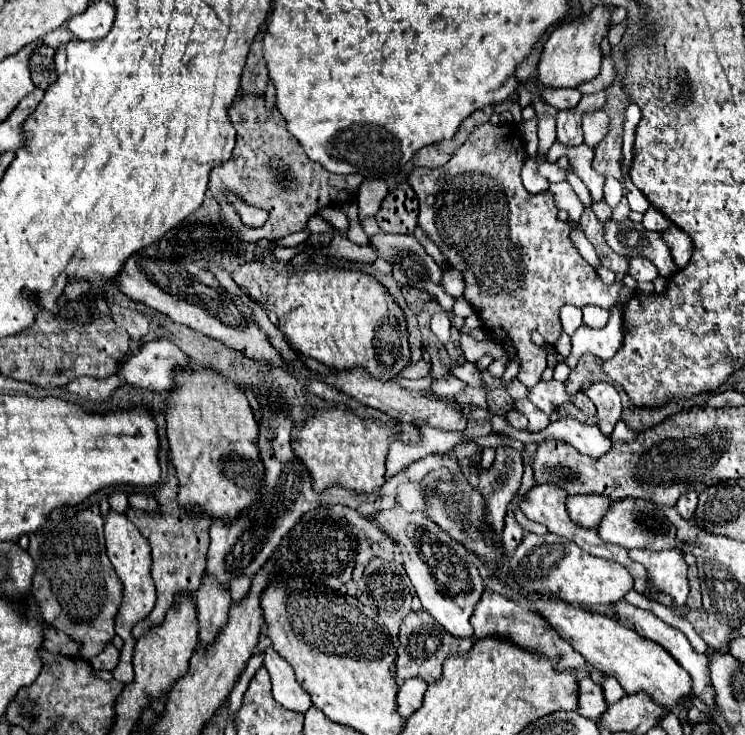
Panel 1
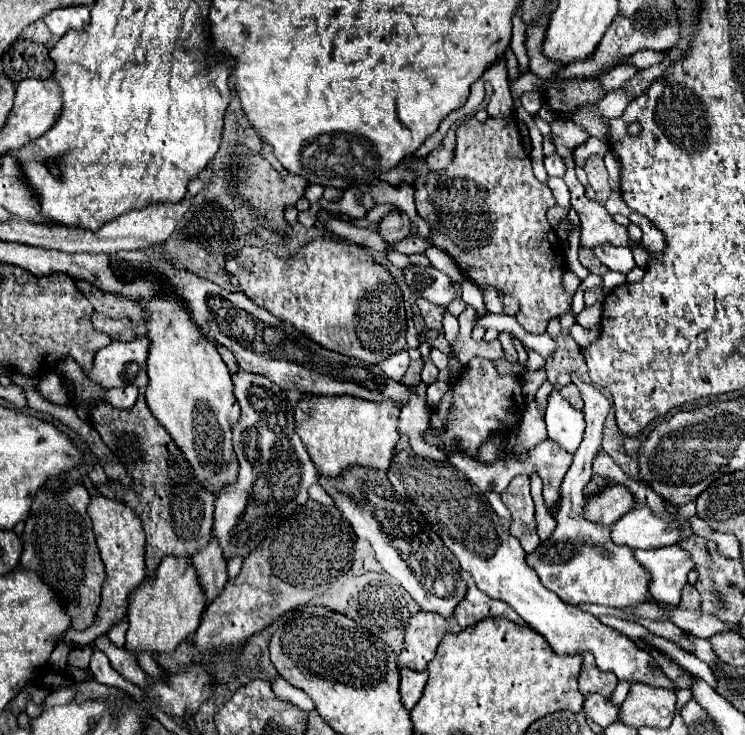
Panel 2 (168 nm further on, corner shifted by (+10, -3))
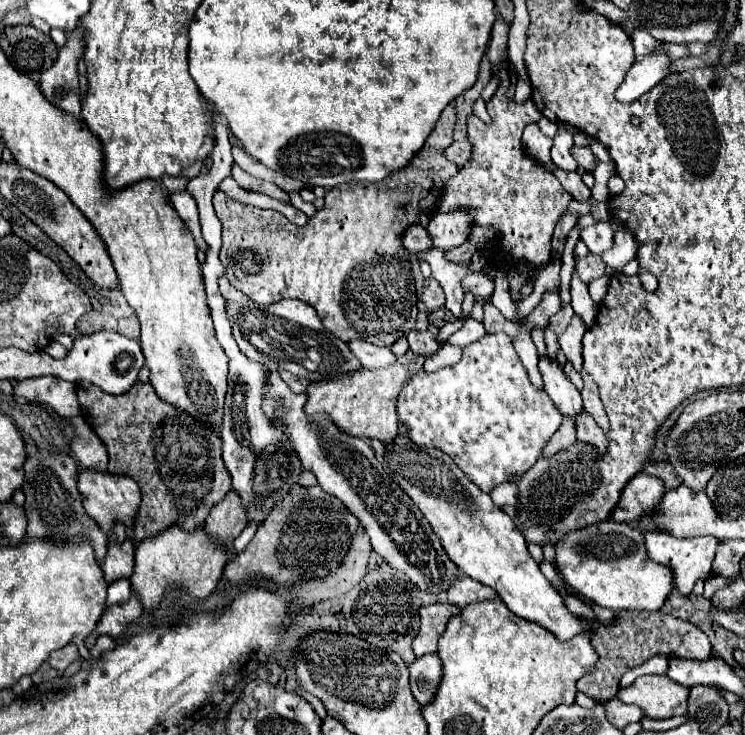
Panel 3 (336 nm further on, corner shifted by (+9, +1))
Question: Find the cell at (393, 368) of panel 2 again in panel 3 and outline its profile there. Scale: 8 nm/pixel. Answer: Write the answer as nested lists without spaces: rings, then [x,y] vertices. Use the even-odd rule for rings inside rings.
[[[351,340],[349,348],[361,360],[363,368],[387,368],[387,366],[395,364],[395,360],[397,360],[397,356],[393,354],[391,348],[379,348],[379,346],[367,344],[363,340]]]

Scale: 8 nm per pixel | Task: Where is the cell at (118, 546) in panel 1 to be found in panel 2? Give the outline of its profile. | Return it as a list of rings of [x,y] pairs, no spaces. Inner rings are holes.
[[[92,496],[90,504],[88,504],[88,516],[92,518],[92,526],[94,526],[94,534],[96,534],[96,544],[100,548],[100,556],[102,562],[106,566],[106,580],[102,584],[102,602],[98,606],[94,624],[88,630],[70,630],[66,632],[66,636],[61,636],[58,642],[65,640],[72,641],[77,648],[89,645],[96,640],[98,636],[102,636],[108,632],[108,628],[112,624],[116,624],[118,620],[122,620],[126,616],[126,608],[128,608],[128,594],[140,586],[140,582],[146,576],[146,566],[144,566],[144,530],[142,530],[142,522],[140,518],[122,502],[114,502],[110,498],[104,496]]]

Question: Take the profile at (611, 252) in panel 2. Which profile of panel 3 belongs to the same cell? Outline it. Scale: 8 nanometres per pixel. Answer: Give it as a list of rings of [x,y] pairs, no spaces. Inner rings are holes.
[[[609,222],[585,228],[581,232],[581,238],[593,254],[603,254],[613,248],[613,230],[611,230]]]

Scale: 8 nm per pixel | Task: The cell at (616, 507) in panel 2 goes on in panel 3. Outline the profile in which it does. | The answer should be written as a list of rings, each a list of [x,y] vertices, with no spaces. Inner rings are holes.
[[[639,472],[625,484],[619,502],[611,512],[611,520],[635,522],[641,516],[651,514],[655,504],[661,502],[663,494],[665,494],[665,488],[659,478]]]

